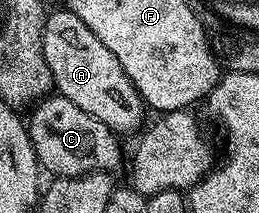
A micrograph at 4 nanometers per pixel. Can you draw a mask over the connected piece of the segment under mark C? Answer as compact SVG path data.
M49 94L43 100L38 100L31 105L28 114L29 116L26 116L28 137L34 146L34 154L40 162L40 167L45 173L53 172L51 175L56 178L85 176L88 172L111 173L112 168L119 166L120 144L116 141L119 140L117 133L113 132L111 128L107 128L102 122L98 122L98 118L86 114L86 110L78 110L78 106L74 106L74 102L70 102L70 98L59 94Z

